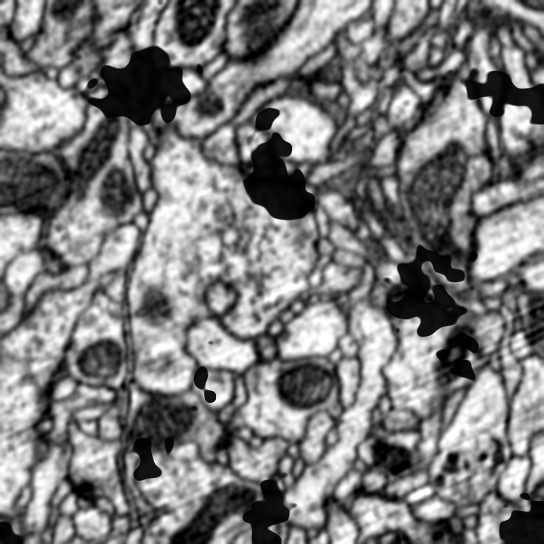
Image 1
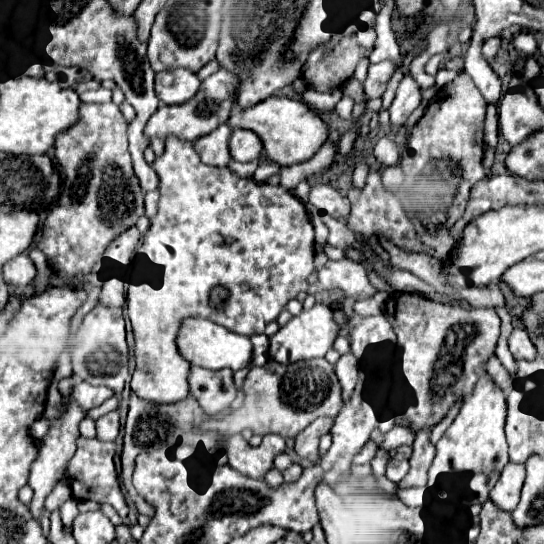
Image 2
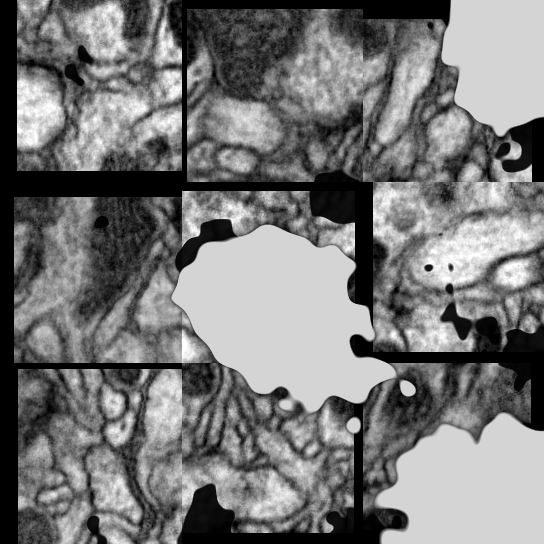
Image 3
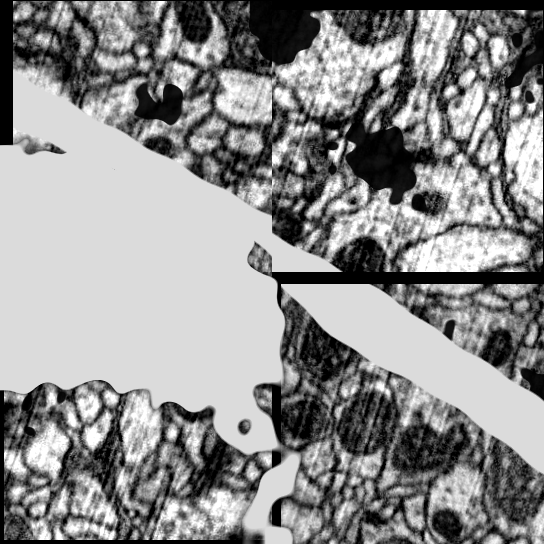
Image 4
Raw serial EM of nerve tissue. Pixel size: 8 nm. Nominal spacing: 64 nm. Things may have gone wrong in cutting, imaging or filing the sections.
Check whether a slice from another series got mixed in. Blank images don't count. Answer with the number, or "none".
none

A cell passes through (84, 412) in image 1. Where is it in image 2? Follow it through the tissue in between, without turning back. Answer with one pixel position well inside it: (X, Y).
(112, 403)

